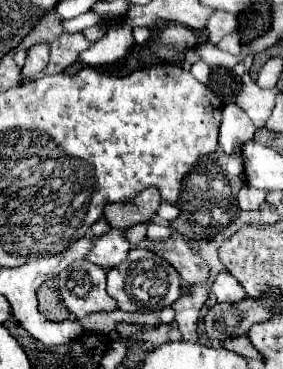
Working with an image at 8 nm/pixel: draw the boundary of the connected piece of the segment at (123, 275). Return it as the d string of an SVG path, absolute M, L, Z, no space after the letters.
M132 248L120 266L108 270L108 294L124 312L158 312L182 296L180 276L164 258L156 256L154 252L146 248Z

